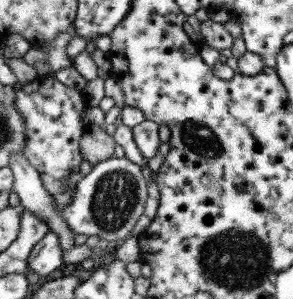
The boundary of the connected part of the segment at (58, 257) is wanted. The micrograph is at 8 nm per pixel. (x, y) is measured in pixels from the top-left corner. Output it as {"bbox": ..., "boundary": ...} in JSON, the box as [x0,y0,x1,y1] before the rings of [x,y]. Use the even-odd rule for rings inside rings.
{"bbox":[28,230,65,278],"boundary":[[[50,230],[46,238],[31,251],[28,268],[46,278],[55,277],[61,270],[61,264],[65,264],[63,255],[59,235]]]}

